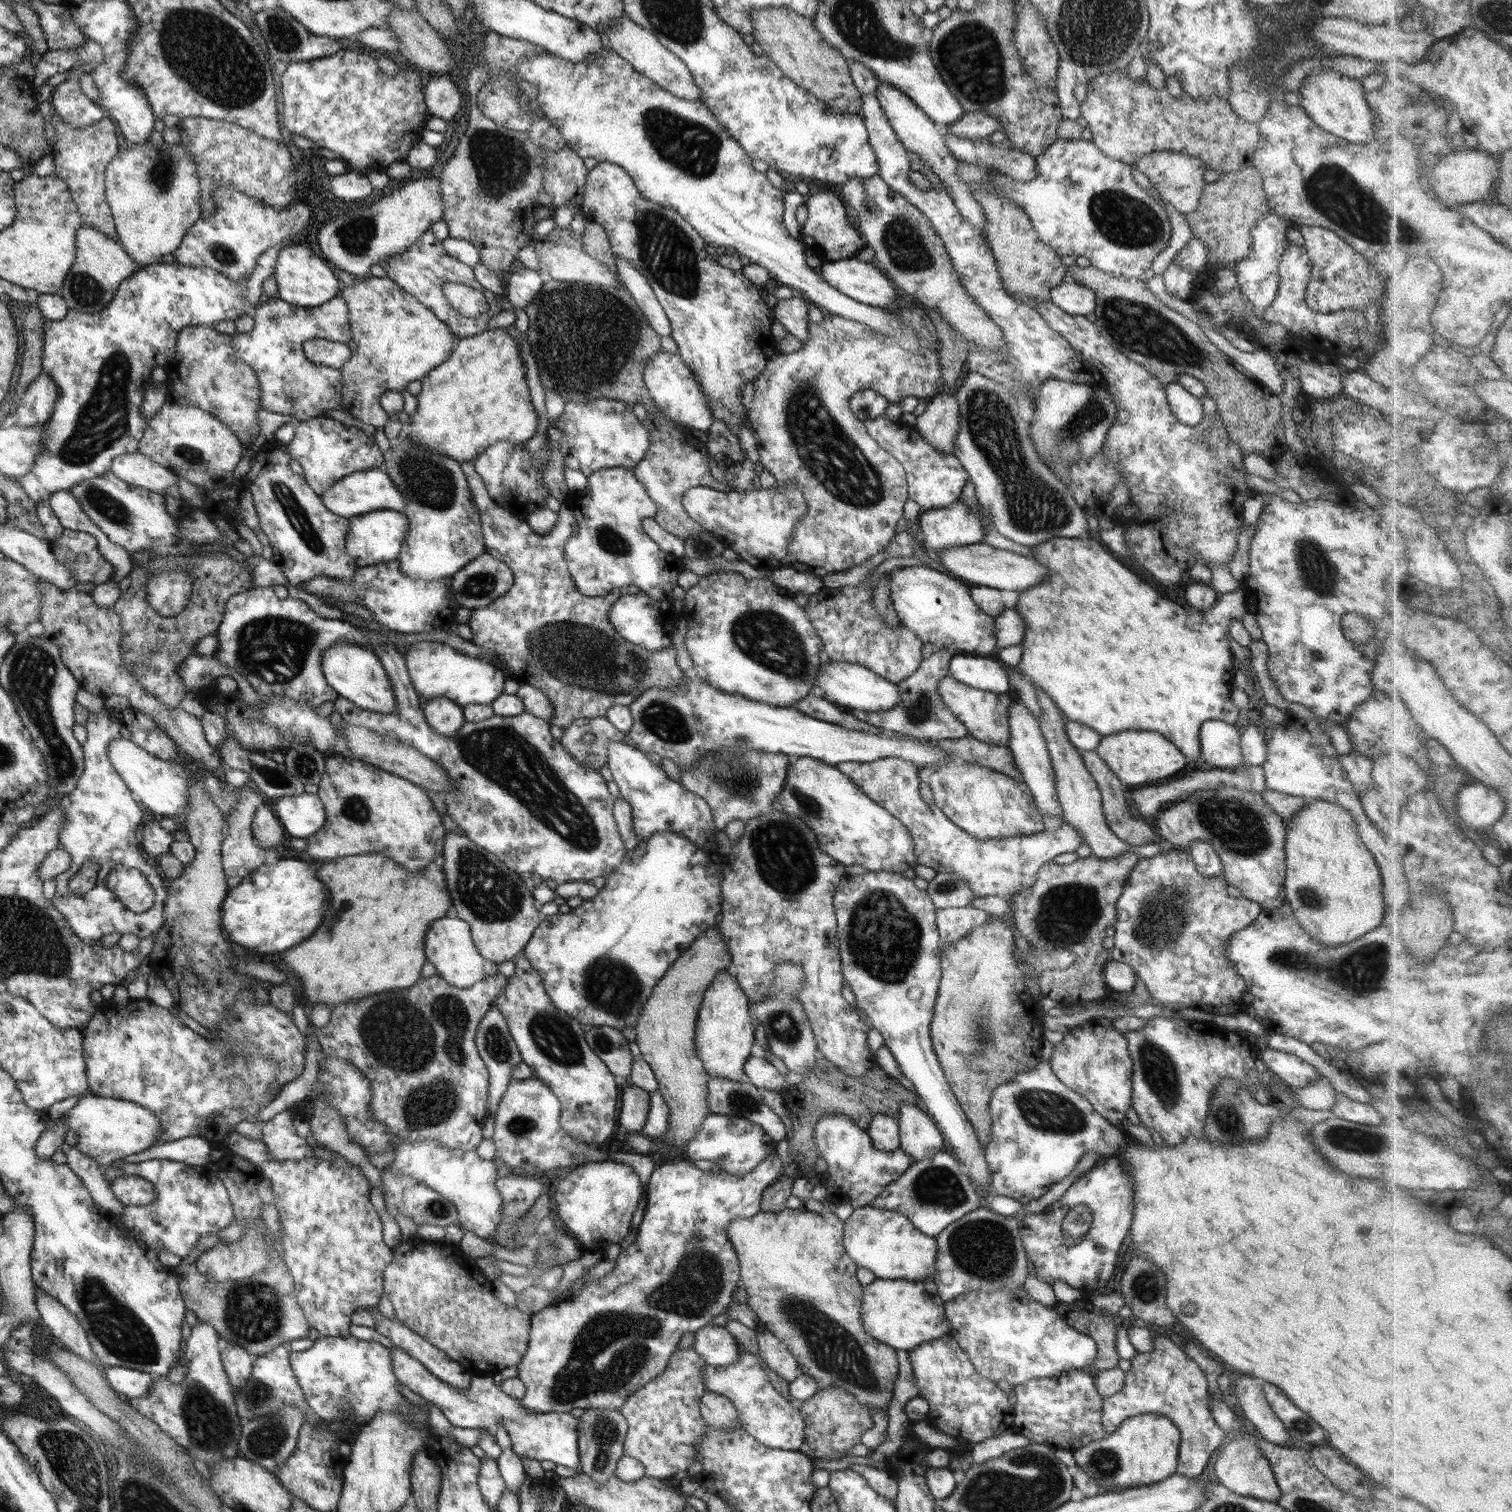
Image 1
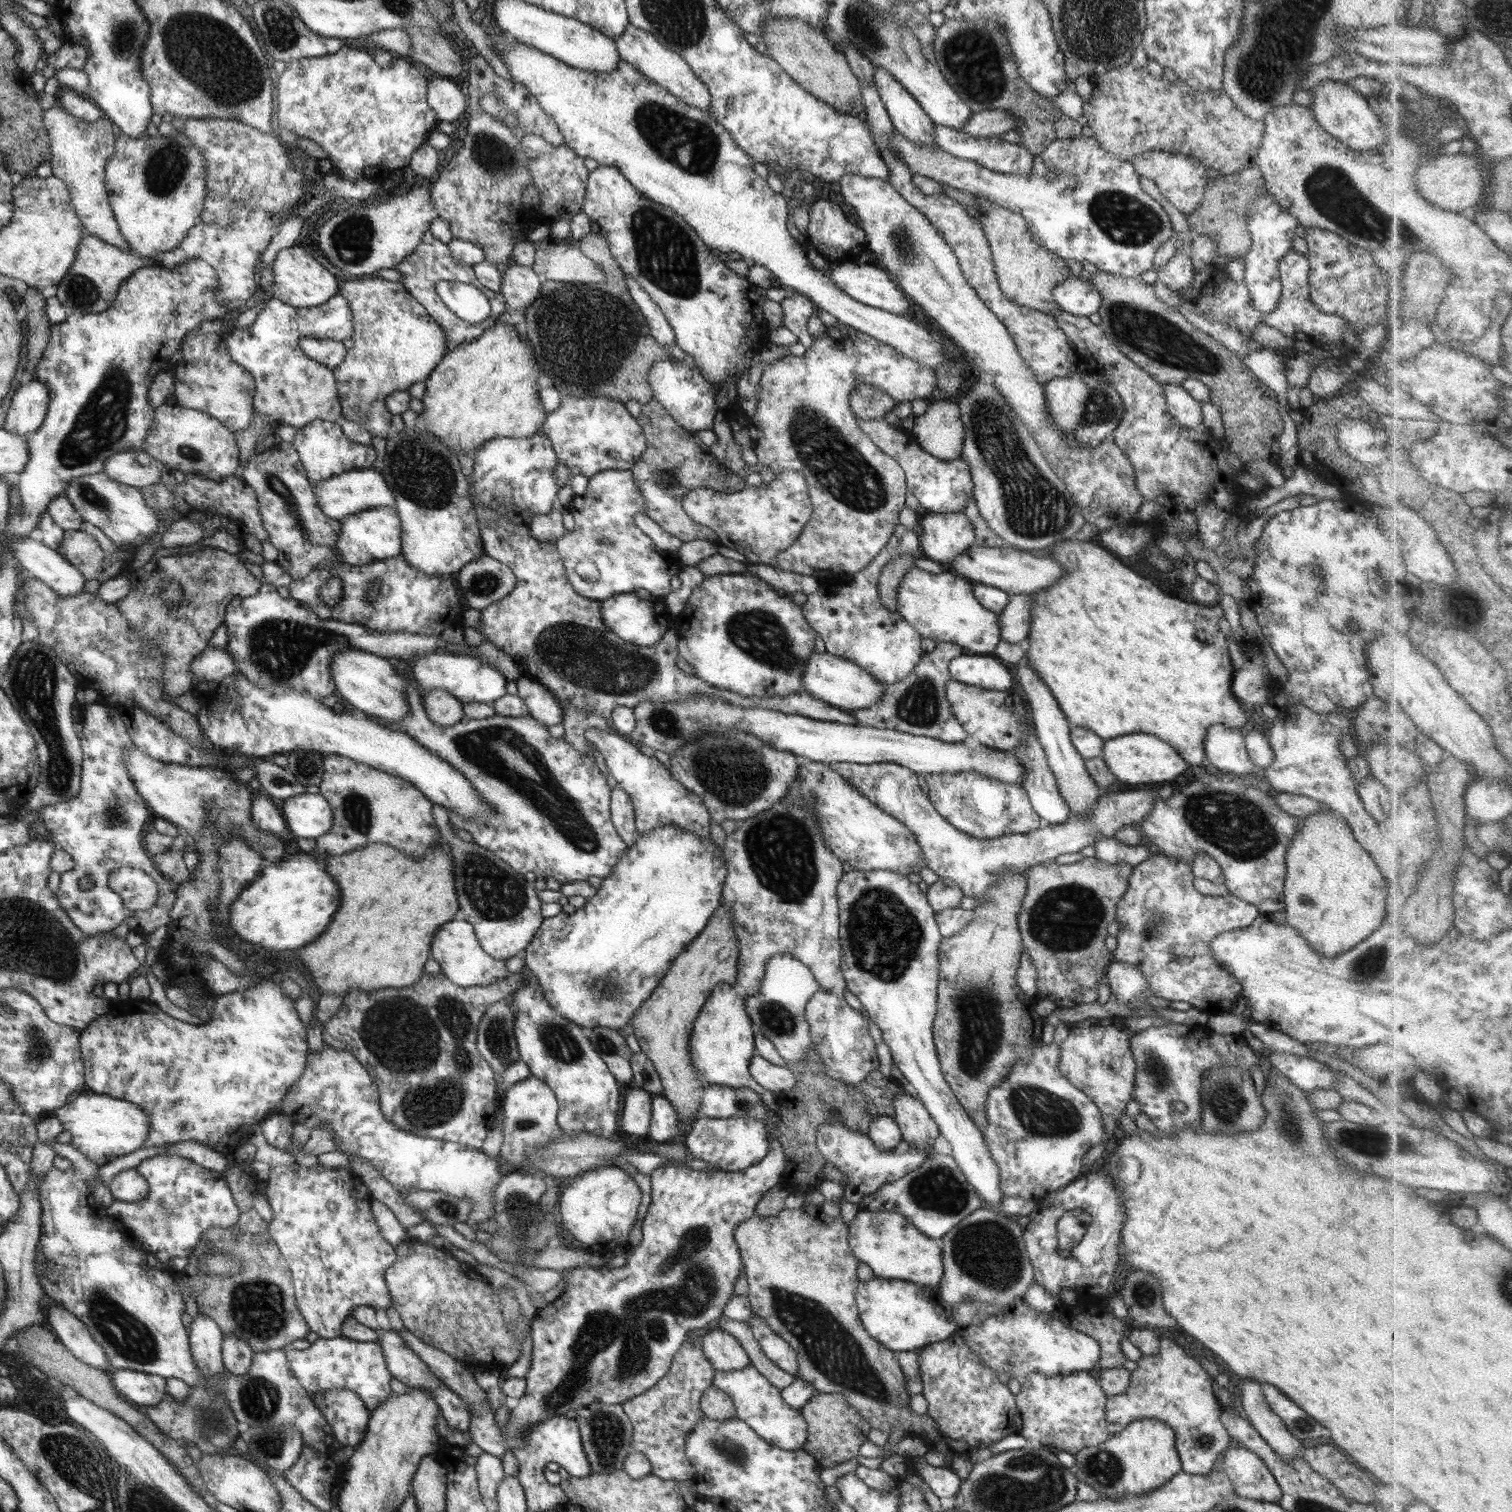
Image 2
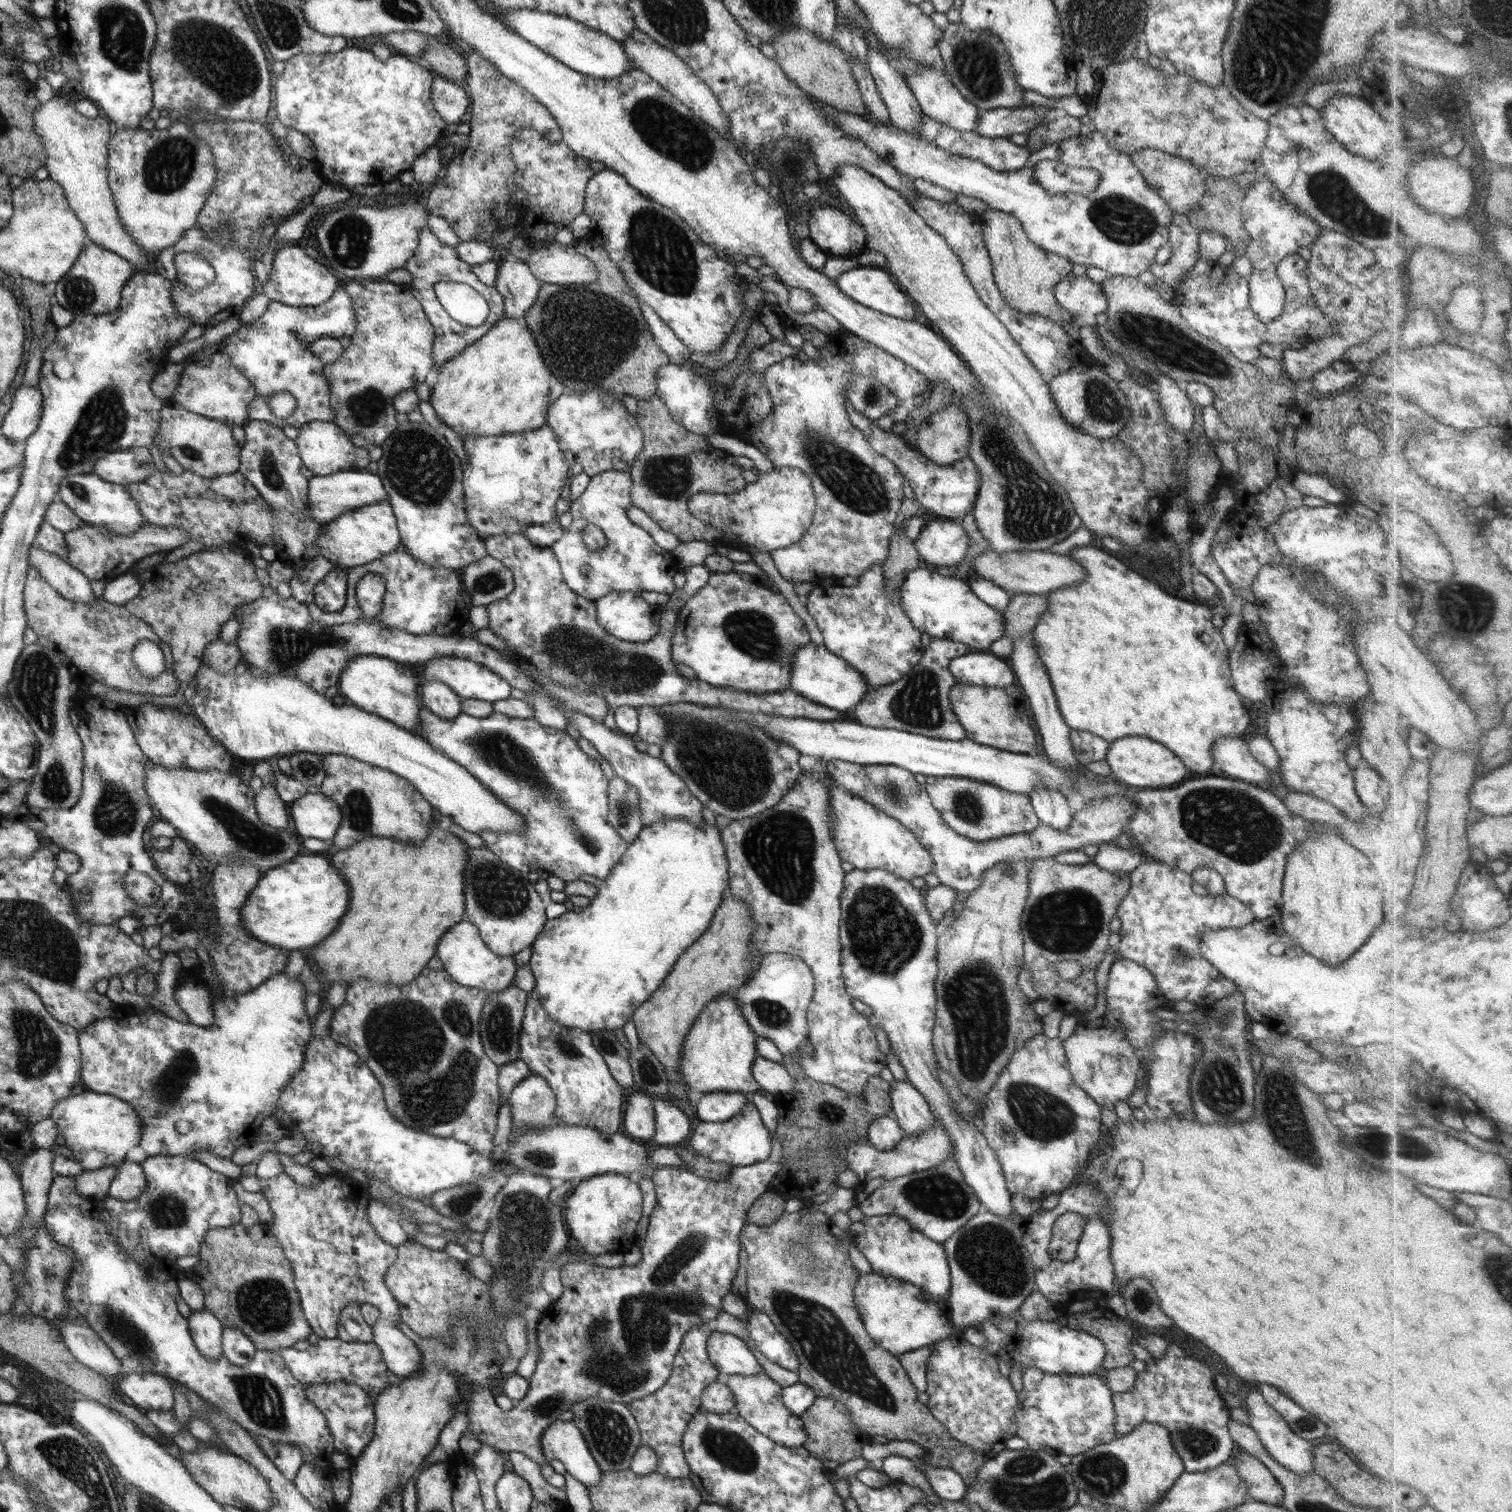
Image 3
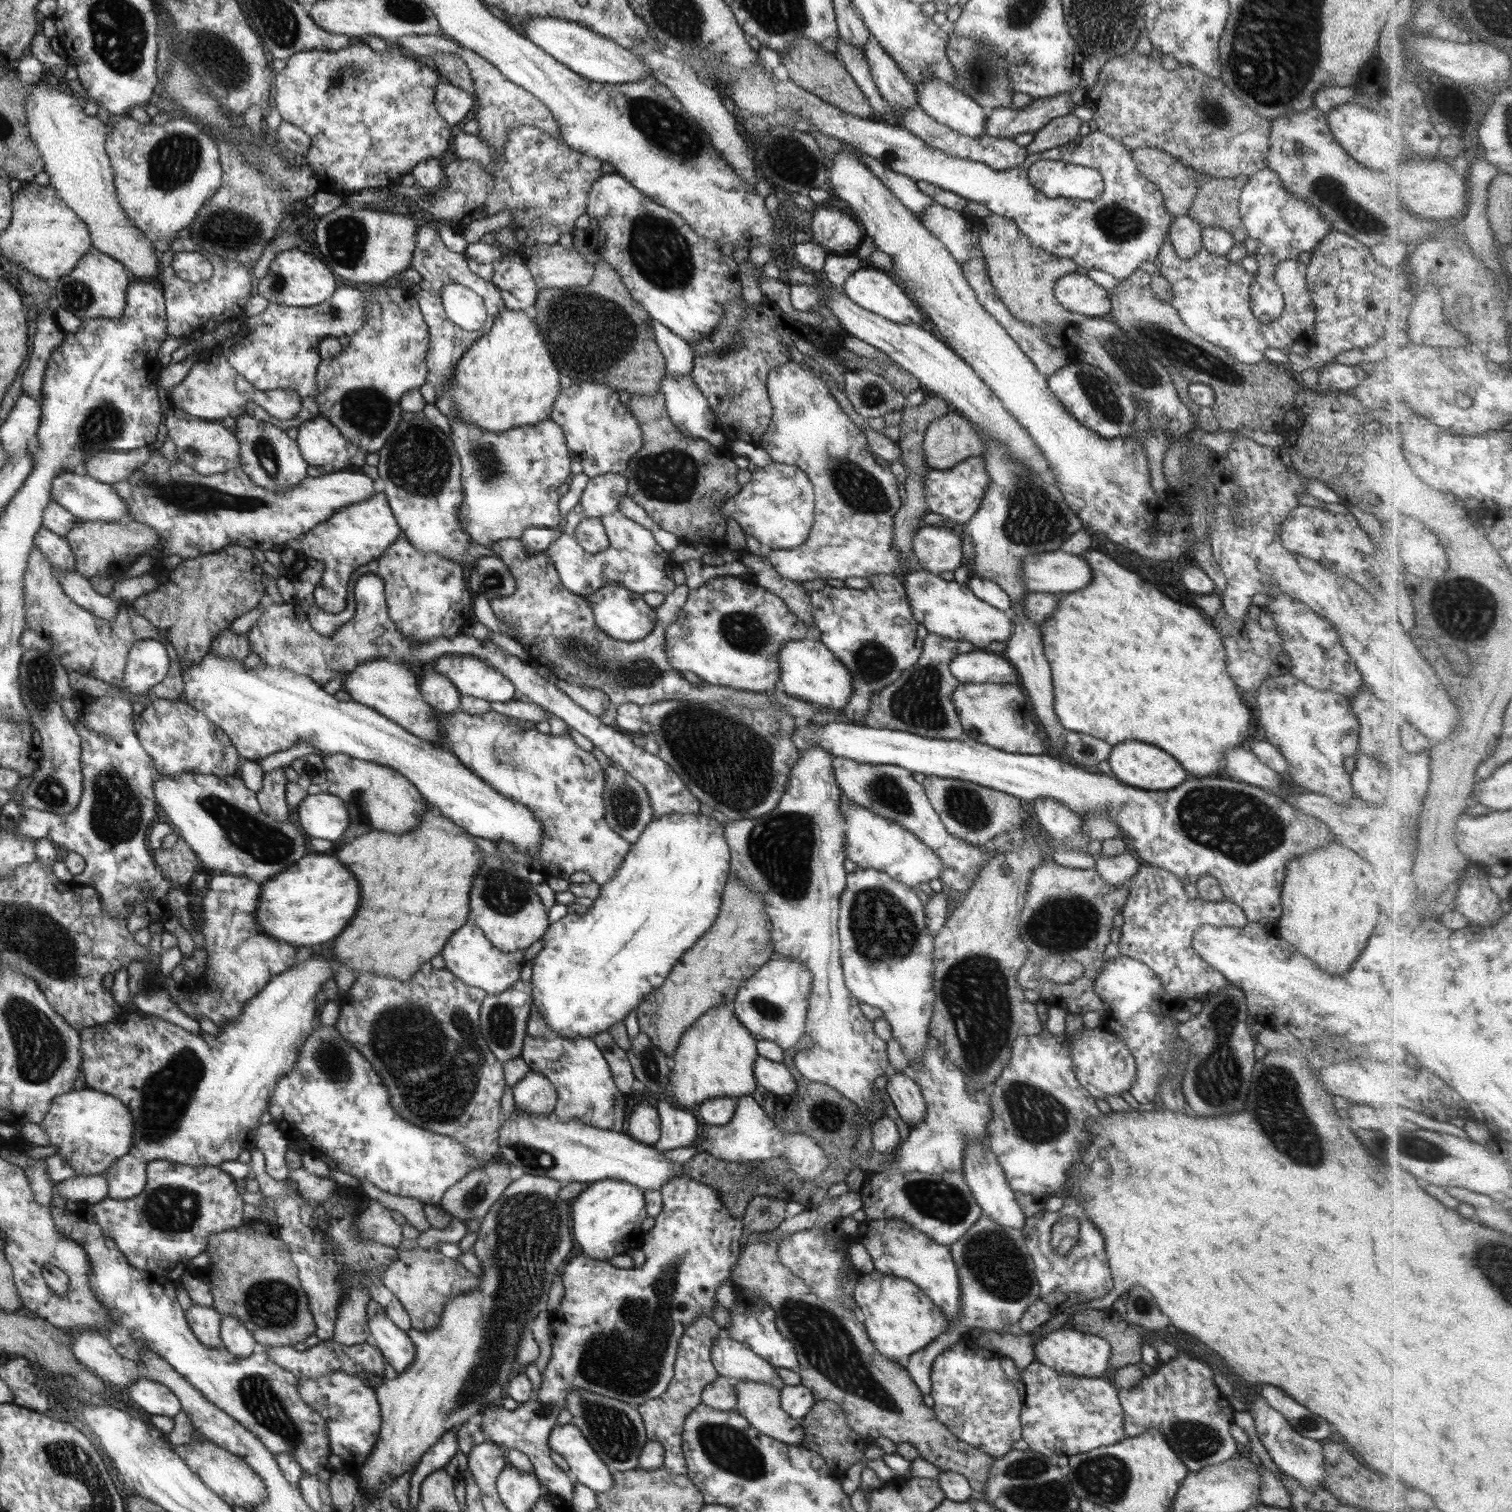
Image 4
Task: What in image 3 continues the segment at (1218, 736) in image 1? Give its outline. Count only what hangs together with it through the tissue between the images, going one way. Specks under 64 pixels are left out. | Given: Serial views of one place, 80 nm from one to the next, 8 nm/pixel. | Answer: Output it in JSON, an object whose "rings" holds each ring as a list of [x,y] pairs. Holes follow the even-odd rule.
{"rings":[[[1218,737],[1211,748],[1213,766],[1230,778],[1257,786],[1267,787],[1270,782],[1268,768],[1262,766],[1242,737]]]}

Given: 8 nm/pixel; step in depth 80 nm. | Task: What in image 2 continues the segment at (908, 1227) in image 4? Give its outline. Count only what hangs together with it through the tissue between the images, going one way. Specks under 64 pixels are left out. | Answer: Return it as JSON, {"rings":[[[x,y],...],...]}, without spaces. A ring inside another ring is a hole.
{"rings":[[[858,1211],[858,1214],[847,1225],[850,1250],[860,1262],[864,1262],[872,1269],[876,1277],[907,1280],[938,1290],[940,1279],[943,1276],[942,1239],[933,1239],[926,1236],[904,1215],[894,1211]]]}

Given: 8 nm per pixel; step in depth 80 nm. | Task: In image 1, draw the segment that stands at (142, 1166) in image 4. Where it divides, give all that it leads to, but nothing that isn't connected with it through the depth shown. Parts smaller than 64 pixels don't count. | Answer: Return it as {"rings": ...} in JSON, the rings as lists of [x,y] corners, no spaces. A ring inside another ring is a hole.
{"rings":[[[120,1176],[109,1182],[109,1185],[125,1206],[146,1206],[157,1198],[157,1188],[154,1184],[138,1176]]]}

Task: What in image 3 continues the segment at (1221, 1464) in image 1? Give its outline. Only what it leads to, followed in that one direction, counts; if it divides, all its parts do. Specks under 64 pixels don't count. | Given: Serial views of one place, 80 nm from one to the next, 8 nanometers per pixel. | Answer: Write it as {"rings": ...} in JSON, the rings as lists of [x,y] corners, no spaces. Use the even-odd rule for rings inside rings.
{"rings":[[[1240,1452],[1230,1460],[1230,1463],[1236,1467],[1237,1473],[1246,1485],[1249,1500],[1282,1506],[1282,1485],[1261,1460],[1247,1452]]]}

